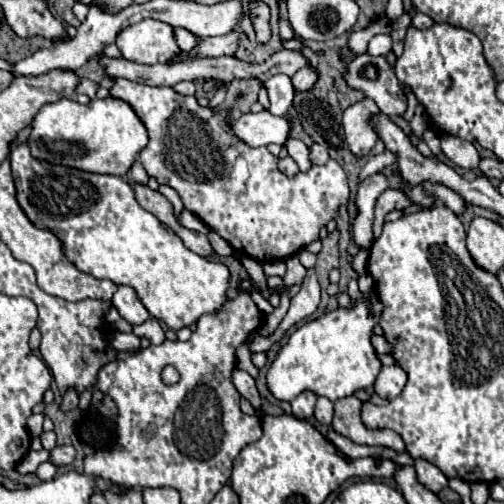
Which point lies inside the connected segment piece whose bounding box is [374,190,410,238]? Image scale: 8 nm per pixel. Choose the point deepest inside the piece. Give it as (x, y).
(389, 200)

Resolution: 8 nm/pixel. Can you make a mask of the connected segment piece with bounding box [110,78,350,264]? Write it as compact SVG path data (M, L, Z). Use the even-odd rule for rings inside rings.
M122 78L114 80L110 94L124 100L148 130L148 146L138 156L148 176L154 176L160 184L172 186L180 194L184 208L196 214L236 252L242 252L262 264L290 258L302 248L306 248L310 242L318 240L320 228L326 226L328 220L336 218L338 208L348 202L348 178L338 162L328 160L322 166L312 166L304 174L300 172L294 178L286 178L278 170L278 158L274 158L266 148L250 148L232 134L228 124L228 112L214 112L210 108L202 108L198 106L194 96L182 96L166 86L140 86Z

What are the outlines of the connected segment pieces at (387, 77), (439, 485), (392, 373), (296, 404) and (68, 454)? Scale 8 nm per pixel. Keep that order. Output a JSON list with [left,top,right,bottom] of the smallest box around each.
[[348,54,408,116],[414,458,448,492],[374,366,408,400],[290,392,316,420],[50,446,74,466]]

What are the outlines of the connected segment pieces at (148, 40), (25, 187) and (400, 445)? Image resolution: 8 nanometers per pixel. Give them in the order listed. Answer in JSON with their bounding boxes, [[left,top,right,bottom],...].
[[116,20,180,64],[10,144,230,330],[332,396,404,452]]

